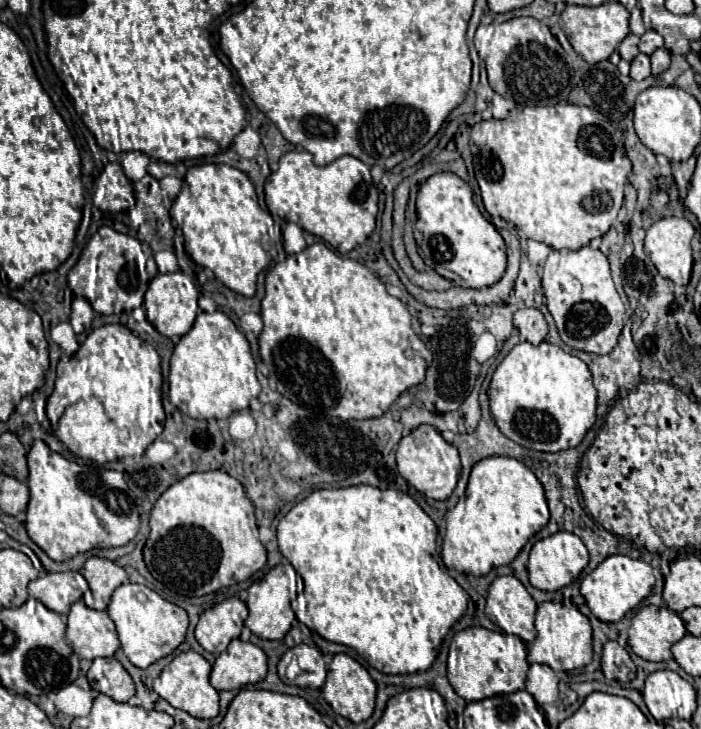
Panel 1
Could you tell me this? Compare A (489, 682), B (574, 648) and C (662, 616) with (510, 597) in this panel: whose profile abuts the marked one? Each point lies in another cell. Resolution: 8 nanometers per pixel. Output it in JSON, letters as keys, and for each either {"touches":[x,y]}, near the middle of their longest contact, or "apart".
{"A":{"touches":[516,635]},"B":{"touches":[534,625]},"C":"apart"}

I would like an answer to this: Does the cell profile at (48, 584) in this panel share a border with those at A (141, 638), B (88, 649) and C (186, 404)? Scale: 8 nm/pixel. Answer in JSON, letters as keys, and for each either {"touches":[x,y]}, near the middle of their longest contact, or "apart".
{"A":"apart","B":{"touches":[72,604]},"C":"apart"}

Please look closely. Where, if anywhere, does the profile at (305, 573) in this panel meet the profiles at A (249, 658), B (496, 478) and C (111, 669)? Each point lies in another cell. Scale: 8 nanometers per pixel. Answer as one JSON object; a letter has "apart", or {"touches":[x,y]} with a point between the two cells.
{"A":"apart","B":{"touches":[439,558]},"C":"apart"}

